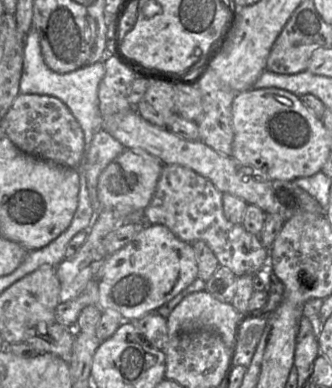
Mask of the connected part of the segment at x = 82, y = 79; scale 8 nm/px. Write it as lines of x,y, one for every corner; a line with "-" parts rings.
34,27
24,39
24,64
20,80
21,94
53,96
61,100
79,123
84,134
84,157
87,155
94,134
102,129
102,116
99,111
98,87
105,74
102,61
81,67
75,71
58,74
45,63
39,34

